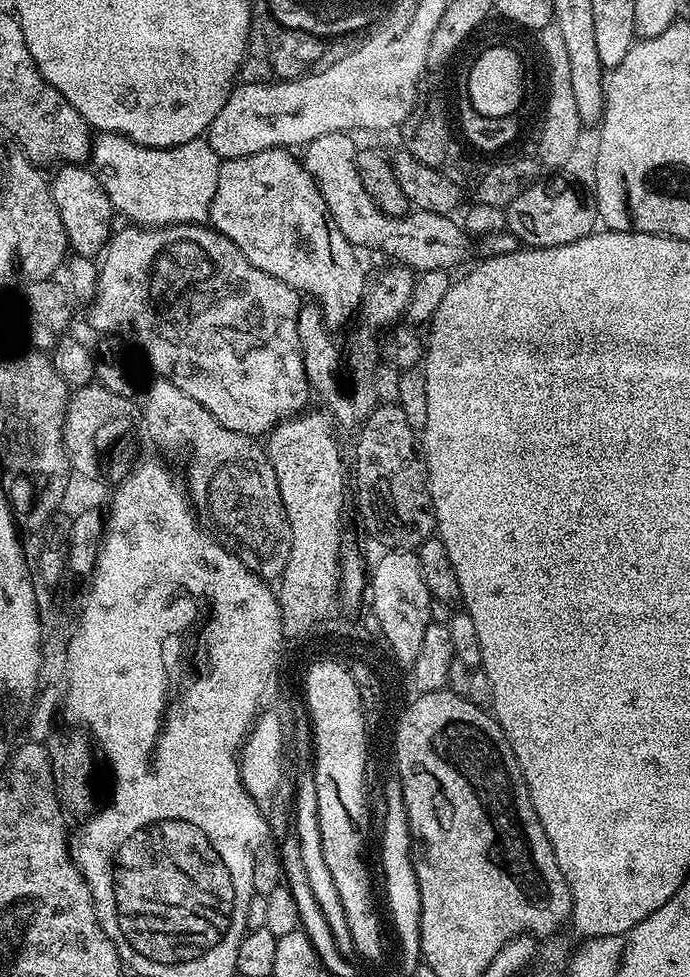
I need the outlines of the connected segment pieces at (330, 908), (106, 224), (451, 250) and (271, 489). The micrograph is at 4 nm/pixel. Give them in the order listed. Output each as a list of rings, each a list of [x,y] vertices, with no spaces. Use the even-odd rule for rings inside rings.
[[[315,775],[300,776],[296,784],[294,811],[295,845],[302,850],[302,862],[306,866],[307,881],[310,891],[318,902],[318,910],[322,910],[322,918],[326,918],[326,926],[330,926],[330,934],[334,934],[334,946],[338,946],[338,954],[342,958],[355,961],[358,953],[354,946],[354,938],[350,935],[350,922],[346,922],[346,910],[342,910],[342,898],[338,898],[338,890],[334,886],[334,878],[330,878],[330,870],[326,867],[326,858],[322,858],[322,834],[318,826],[318,790]]]
[[[61,164],[53,172],[56,173],[50,176],[50,187],[54,206],[58,206],[71,251],[79,257],[97,257],[107,247],[114,232],[114,209],[100,177],[91,167],[79,164]]]
[[[331,132],[314,138],[303,149],[302,163],[326,202],[335,231],[339,235],[341,232],[356,248],[377,248],[388,256],[397,256],[397,261],[417,273],[452,270],[455,264],[462,263],[468,256],[470,236],[457,221],[455,224],[452,216],[419,210],[401,217],[387,216],[366,194],[356,165],[358,144],[352,139],[349,133]]]
[[[163,378],[155,381],[157,384],[152,389],[147,389],[146,395],[148,397],[144,400],[144,420],[148,423],[148,432],[161,444],[164,448],[192,448],[192,453],[188,456],[188,484],[186,480],[186,488],[190,493],[190,500],[193,505],[198,509],[199,515],[203,517],[205,521],[209,520],[216,528],[221,528],[226,535],[232,536],[231,543],[238,549],[238,555],[257,576],[261,576],[262,579],[269,582],[279,581],[280,575],[286,570],[286,562],[290,558],[290,546],[292,545],[292,527],[290,522],[286,518],[286,510],[282,506],[282,494],[278,490],[278,478],[274,474],[274,466],[268,460],[267,451],[263,447],[260,448],[255,439],[251,436],[242,436],[240,433],[230,430],[226,426],[222,426],[215,418],[210,414],[210,410],[206,410],[198,402],[194,402],[194,398],[190,398],[190,394],[186,394],[182,390],[178,390],[178,386],[174,386]]]

